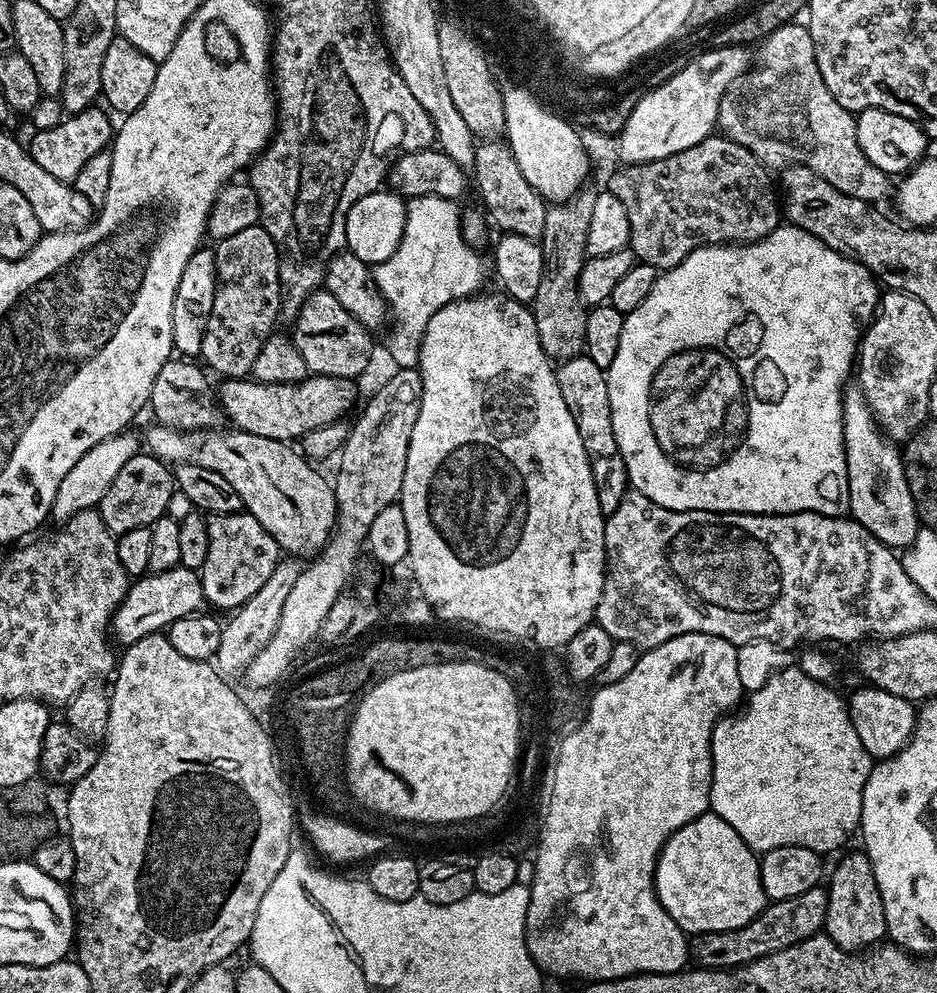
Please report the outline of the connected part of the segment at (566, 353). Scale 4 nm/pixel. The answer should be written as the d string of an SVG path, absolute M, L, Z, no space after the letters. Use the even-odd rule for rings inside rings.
M584 186L568 200L553 203L548 208L546 226L538 241L544 250L544 269L542 282L538 282L538 294L530 307L538 326L538 342L542 342L542 350L553 362L563 362L584 352L589 309L580 299L576 283L588 251L588 231L590 218L594 218L596 197L595 191L591 192L588 186Z

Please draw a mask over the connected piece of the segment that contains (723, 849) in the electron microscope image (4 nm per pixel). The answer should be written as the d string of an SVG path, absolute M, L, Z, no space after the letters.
M709 810L694 822L678 829L664 844L656 859L656 896L666 914L678 922L685 934L738 930L746 926L766 906L766 897L760 881L760 862L757 853L742 842L738 830L722 817Z

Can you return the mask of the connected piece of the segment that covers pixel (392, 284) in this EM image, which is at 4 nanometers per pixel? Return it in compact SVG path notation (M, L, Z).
M413 196L407 205L406 226L398 250L386 262L372 268L372 277L388 305L393 323L388 336L388 356L397 369L415 369L419 365L420 339L426 322L442 306L477 295L484 280L481 253L464 240L460 229L462 212L453 201L437 196Z

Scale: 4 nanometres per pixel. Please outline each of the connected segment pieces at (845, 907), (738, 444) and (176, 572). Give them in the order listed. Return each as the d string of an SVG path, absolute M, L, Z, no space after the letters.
M856 850L849 856L844 856L836 864L836 869L831 869L826 880L828 889L828 905L826 906L826 922L823 931L845 952L859 953L873 946L879 945L888 935L886 914L882 910L882 898L878 894L878 882L874 882L874 866L870 866L868 856L863 850Z
M785 223L766 234L761 240L755 240L746 244L707 244L704 248L694 250L678 266L661 271L654 282L654 290L634 311L627 313L622 326L622 334L618 342L618 354L614 354L614 362L606 370L608 389L610 390L610 410L612 411L612 425L614 426L614 438L618 438L618 450L622 454L622 462L626 462L626 474L628 483L633 489L646 498L650 498L658 506L678 510L679 512L750 512L766 516L785 516L791 512L817 512L823 516L848 516L848 471L846 470L846 450L844 449L844 393L849 383L848 375L853 375L854 365L858 360L858 349L862 335L862 323L860 316L871 317L875 313L882 295L881 285L878 283L872 271L862 266L857 260L846 258L830 246L826 246L814 234L806 230Z
M177 566L165 572L145 574L129 587L124 601L116 608L110 632L115 639L117 636L121 640L121 645L127 646L168 629L171 624L178 622L178 618L197 615L205 604L200 577L193 569Z

